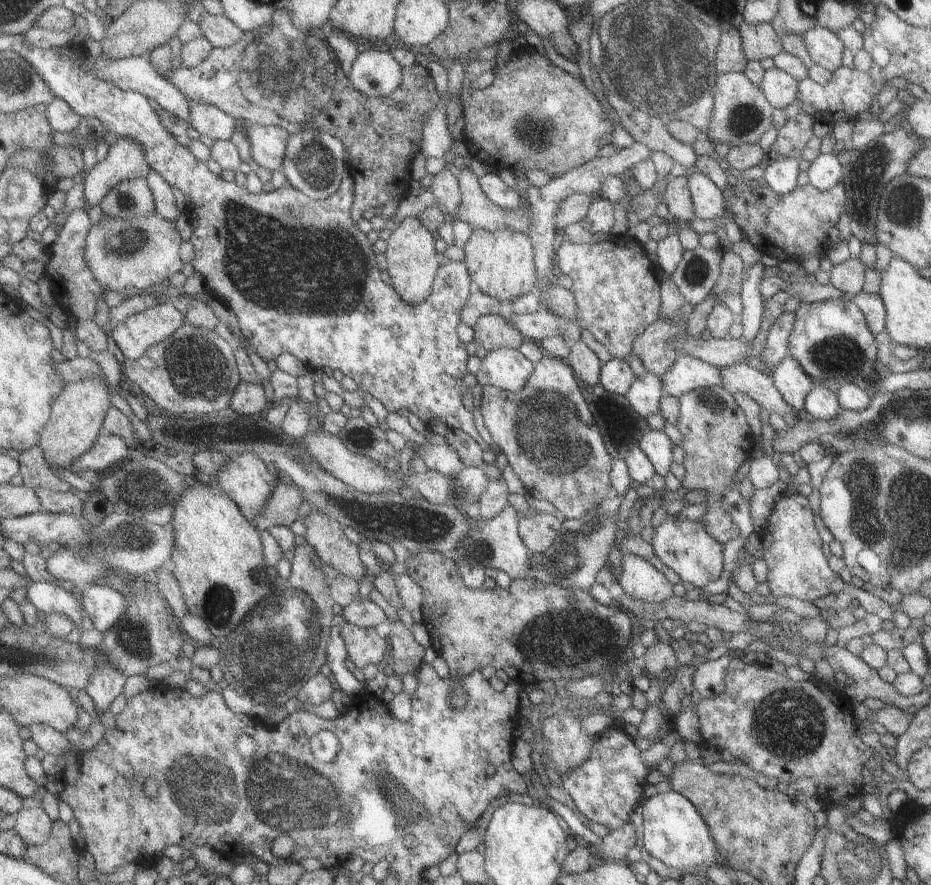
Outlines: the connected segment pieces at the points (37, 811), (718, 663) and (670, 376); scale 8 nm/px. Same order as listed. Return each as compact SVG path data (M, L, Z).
M41 807L22 809L19 812L19 821L15 828L29 845L43 845L52 836L55 822Z
M729 651L716 660L700 663L693 676L693 688L696 689L702 699L718 696L725 687L726 668L734 660L740 651Z
M679 354L674 364L661 376L663 394L681 397L692 389L721 385L719 370L696 357Z

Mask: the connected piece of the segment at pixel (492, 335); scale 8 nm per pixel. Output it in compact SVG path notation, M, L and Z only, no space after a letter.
M484 315L473 326L473 341L484 346L489 353L500 347L518 349L524 338L512 322L502 318L502 315Z

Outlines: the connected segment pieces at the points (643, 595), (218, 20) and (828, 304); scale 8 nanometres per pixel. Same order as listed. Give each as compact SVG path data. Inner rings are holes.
M633 554L621 558L618 580L625 594L636 600L661 603L673 595L673 584L666 575L656 570L646 559Z
M203 10L202 16L202 28L215 47L231 47L242 40L245 30L228 15L213 15Z
M837 298L801 303L795 312L793 331L786 344L789 355L795 358L806 374L819 382L848 378L856 374L868 382L879 368L875 336L870 332L864 315L851 298Z

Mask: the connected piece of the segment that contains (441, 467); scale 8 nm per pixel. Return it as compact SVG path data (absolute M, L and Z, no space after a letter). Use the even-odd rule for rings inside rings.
M450 443L446 445L417 445L414 448L418 456L422 456L426 465L432 471L438 471L448 476L458 476L467 467L458 449Z

